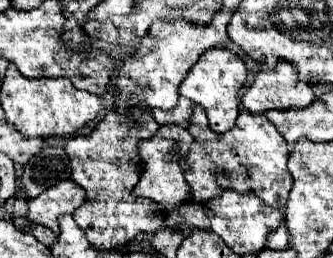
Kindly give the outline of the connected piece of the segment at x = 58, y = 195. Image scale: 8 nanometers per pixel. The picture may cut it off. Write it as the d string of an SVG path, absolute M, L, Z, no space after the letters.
M72 179L60 181L58 185L48 187L42 195L28 199L28 221L44 225L52 229L56 235L60 233L58 217L64 213L72 213L86 199L86 191Z

